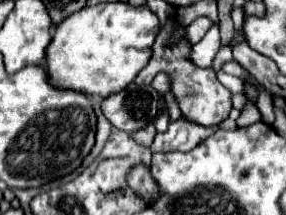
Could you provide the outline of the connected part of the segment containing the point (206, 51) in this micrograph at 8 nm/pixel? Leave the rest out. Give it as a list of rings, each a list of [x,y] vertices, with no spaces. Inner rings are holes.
[[[213,24],[199,43],[192,46],[189,59],[202,68],[212,67],[215,55],[221,47],[219,27]]]

